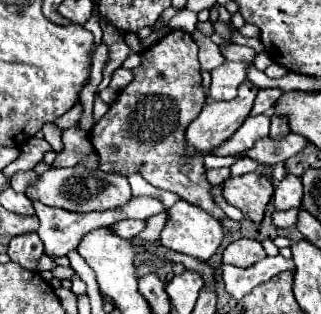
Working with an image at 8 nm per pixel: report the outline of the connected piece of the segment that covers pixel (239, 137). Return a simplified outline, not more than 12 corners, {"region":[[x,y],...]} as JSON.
{"region":[[249,116],[211,154],[233,156],[269,134],[269,116]]}

